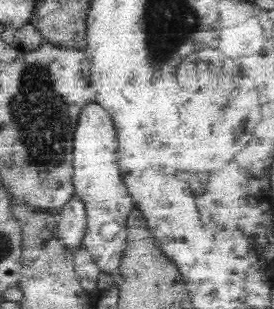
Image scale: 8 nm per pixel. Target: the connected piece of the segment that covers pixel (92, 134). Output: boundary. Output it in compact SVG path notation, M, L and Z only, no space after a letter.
M98 102L86 103L78 113L73 133L73 187L75 193L82 198L82 202L86 205L87 227L82 245L90 252L92 259L96 262L96 267L106 275L116 275L120 267L127 237L126 219L133 207L130 193L122 180L118 158L116 132L112 116Z

